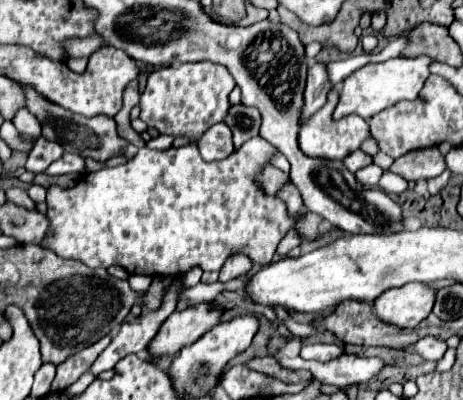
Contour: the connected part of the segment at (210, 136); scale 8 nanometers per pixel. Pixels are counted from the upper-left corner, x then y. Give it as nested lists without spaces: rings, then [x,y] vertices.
[[[216,124],[212,126],[198,142],[198,148],[200,148],[200,154],[204,160],[222,160],[226,158],[232,150],[234,150],[234,144],[232,144],[232,130],[228,128],[228,124]]]

